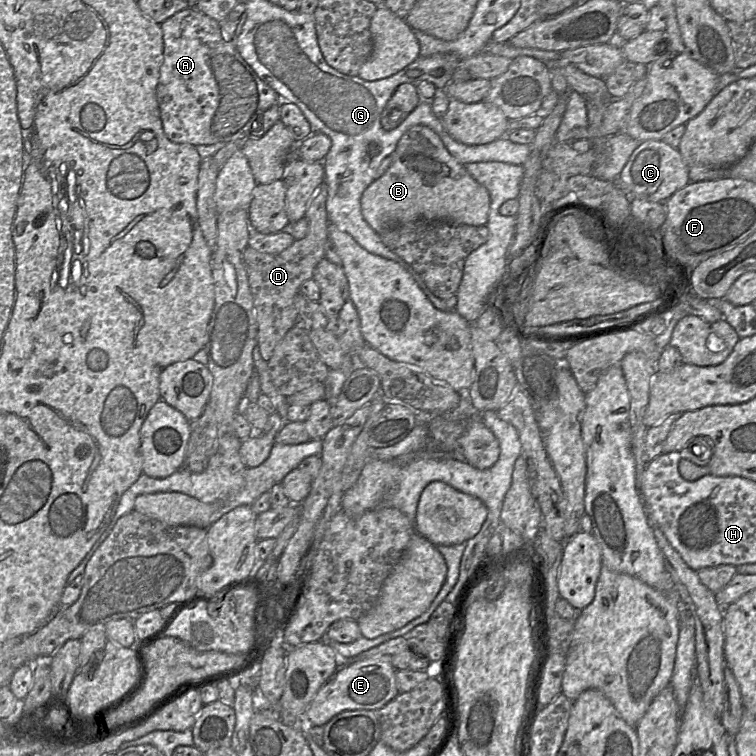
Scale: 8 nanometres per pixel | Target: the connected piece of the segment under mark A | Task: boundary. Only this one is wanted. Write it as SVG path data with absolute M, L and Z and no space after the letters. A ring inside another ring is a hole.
M188 7L166 19L161 24L161 28L163 33L164 57L160 68L160 77L157 86L157 99L163 130L171 141L175 143L191 144L193 146L228 142L237 142L241 144L245 139L250 137L253 132L260 129L263 113L271 106L282 103L283 98L257 76L255 71L241 57L236 47L223 39L223 33L218 21L200 12L195 7Z

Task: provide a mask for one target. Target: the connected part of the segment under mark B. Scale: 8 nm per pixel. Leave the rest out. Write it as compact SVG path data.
M411 127L392 153L389 169L363 192L361 210L365 221L378 234L419 220L455 225L486 225L490 208L488 190L456 161L440 137L429 127Z

